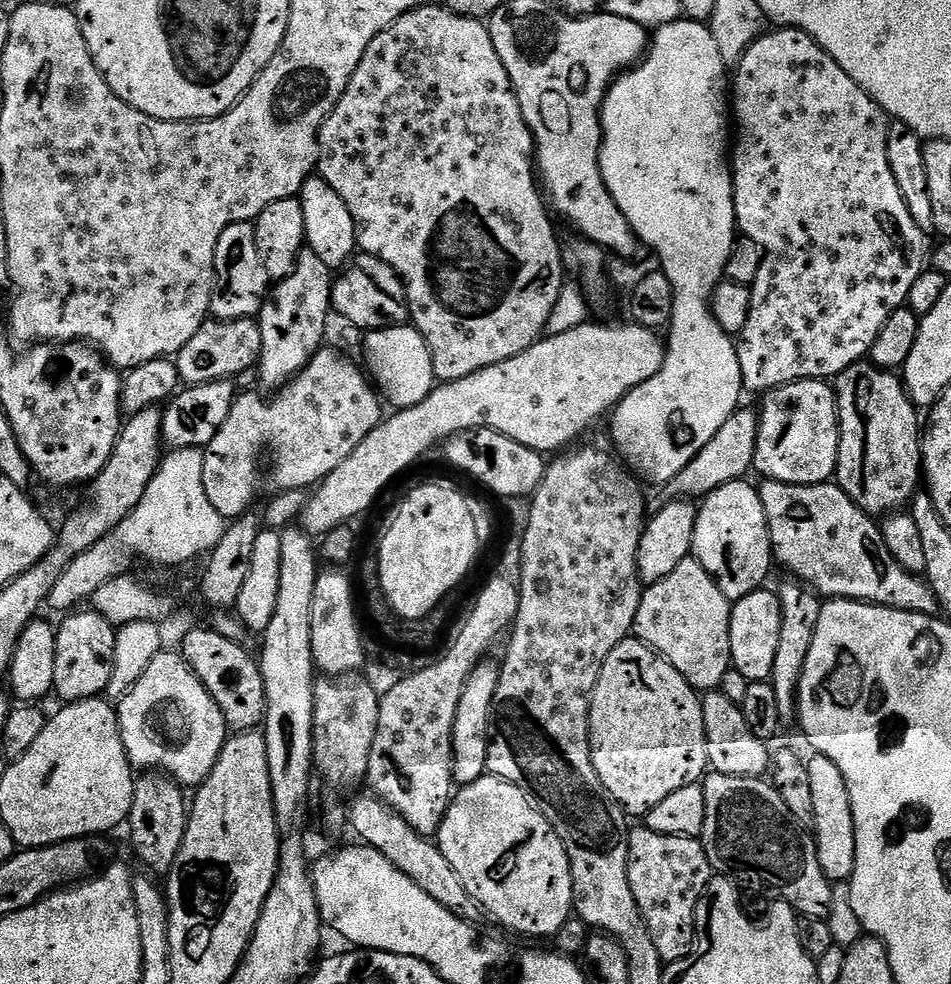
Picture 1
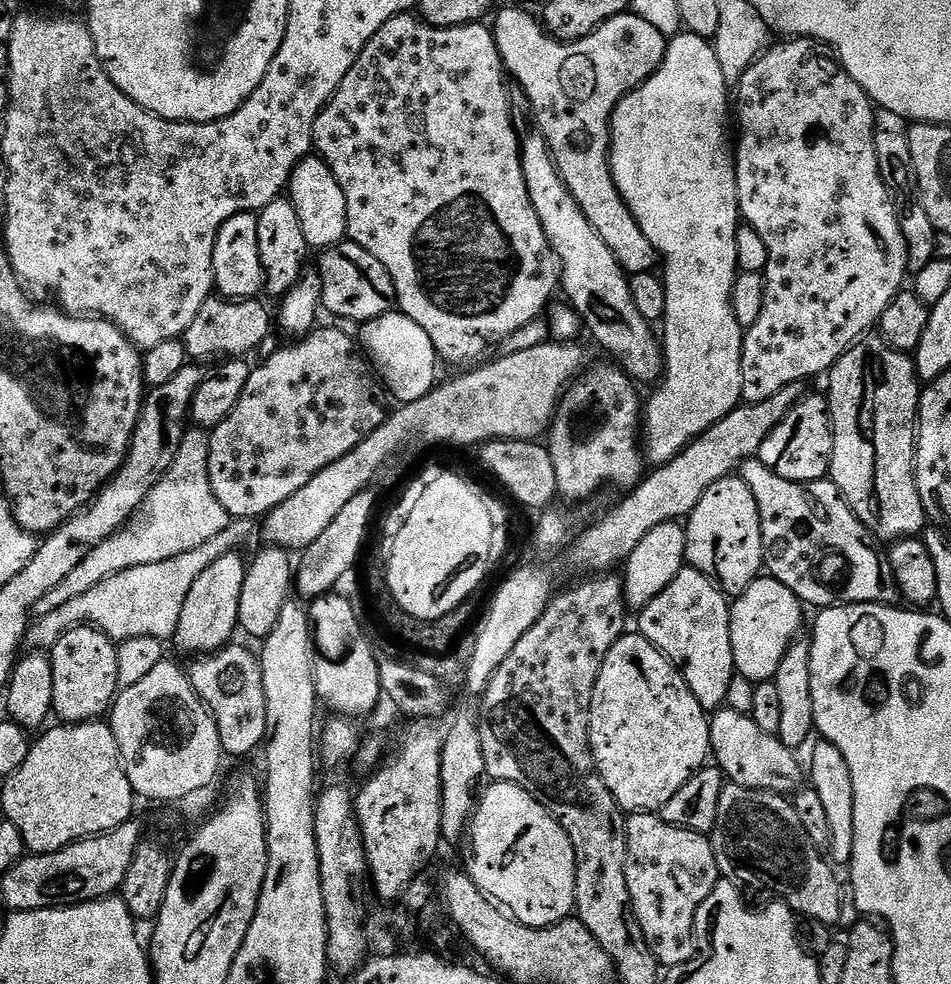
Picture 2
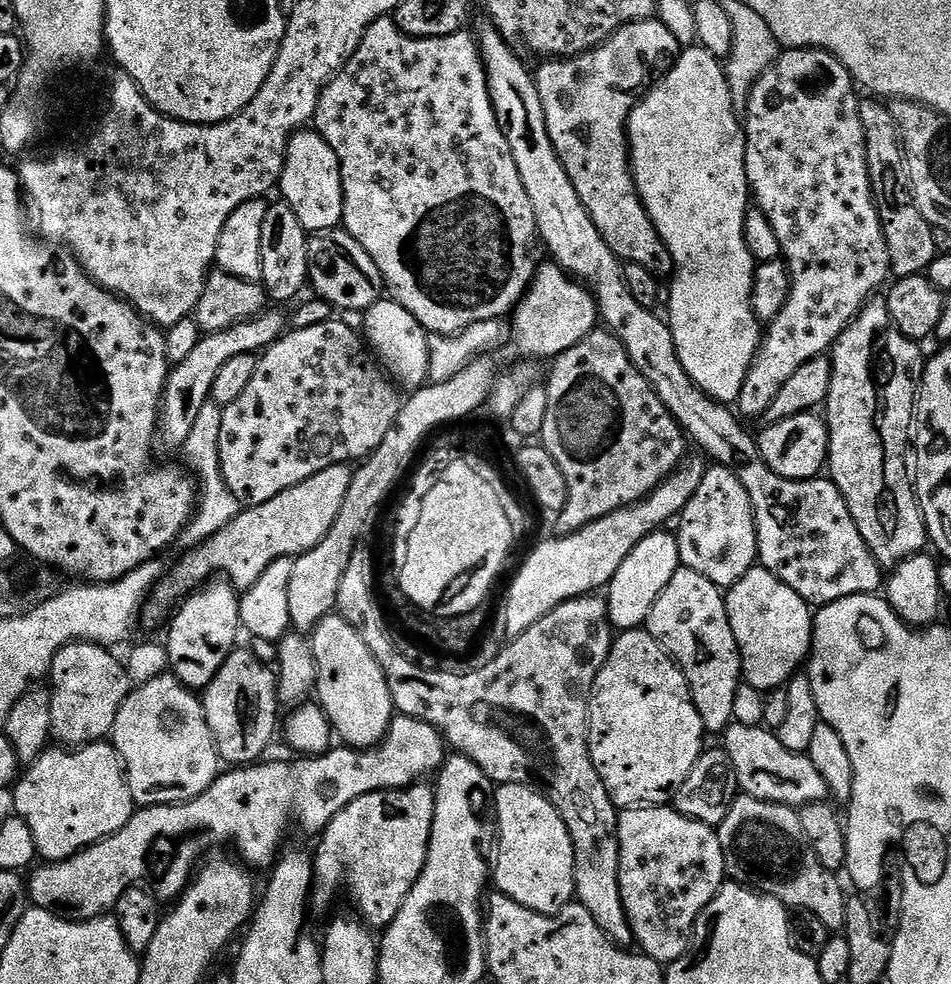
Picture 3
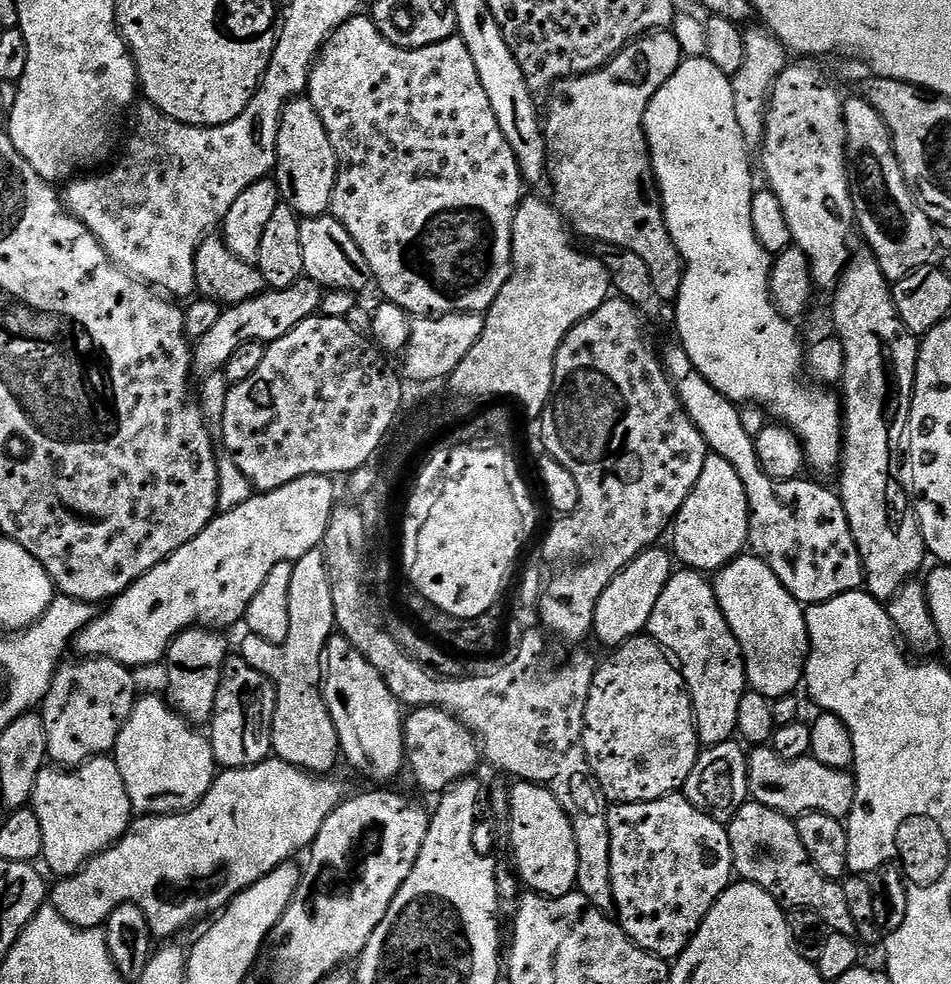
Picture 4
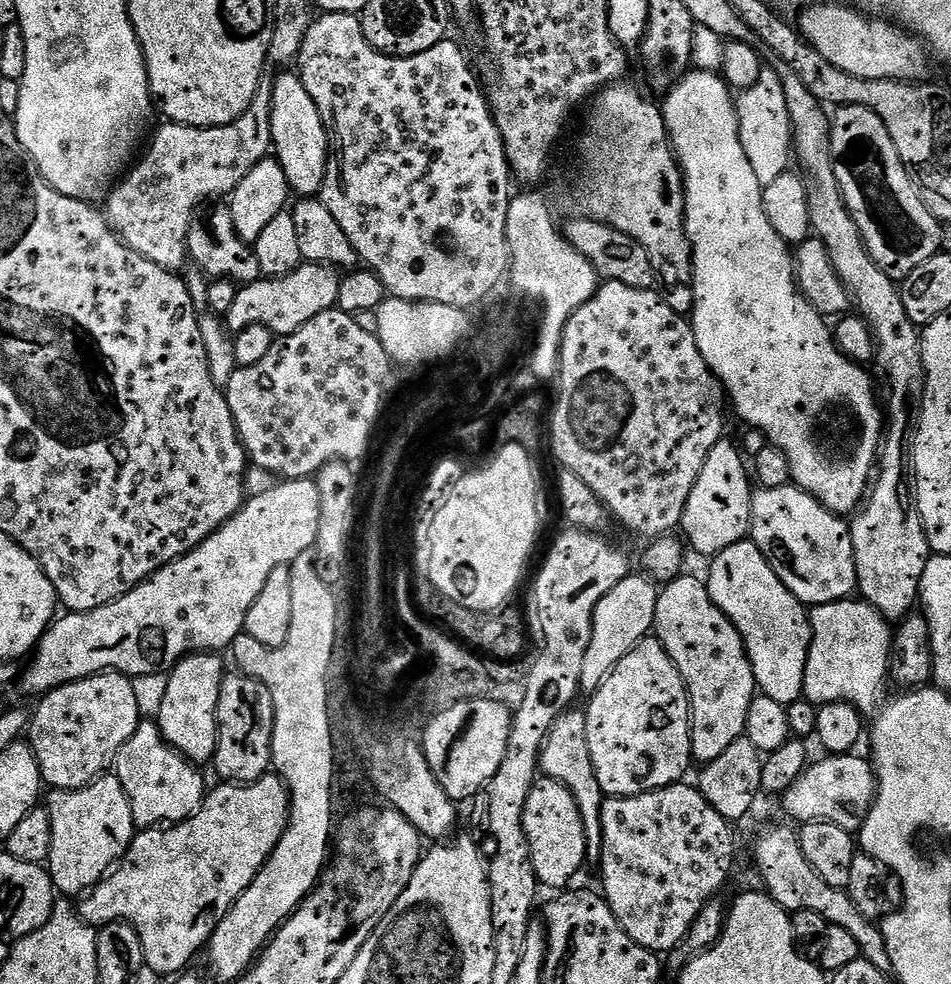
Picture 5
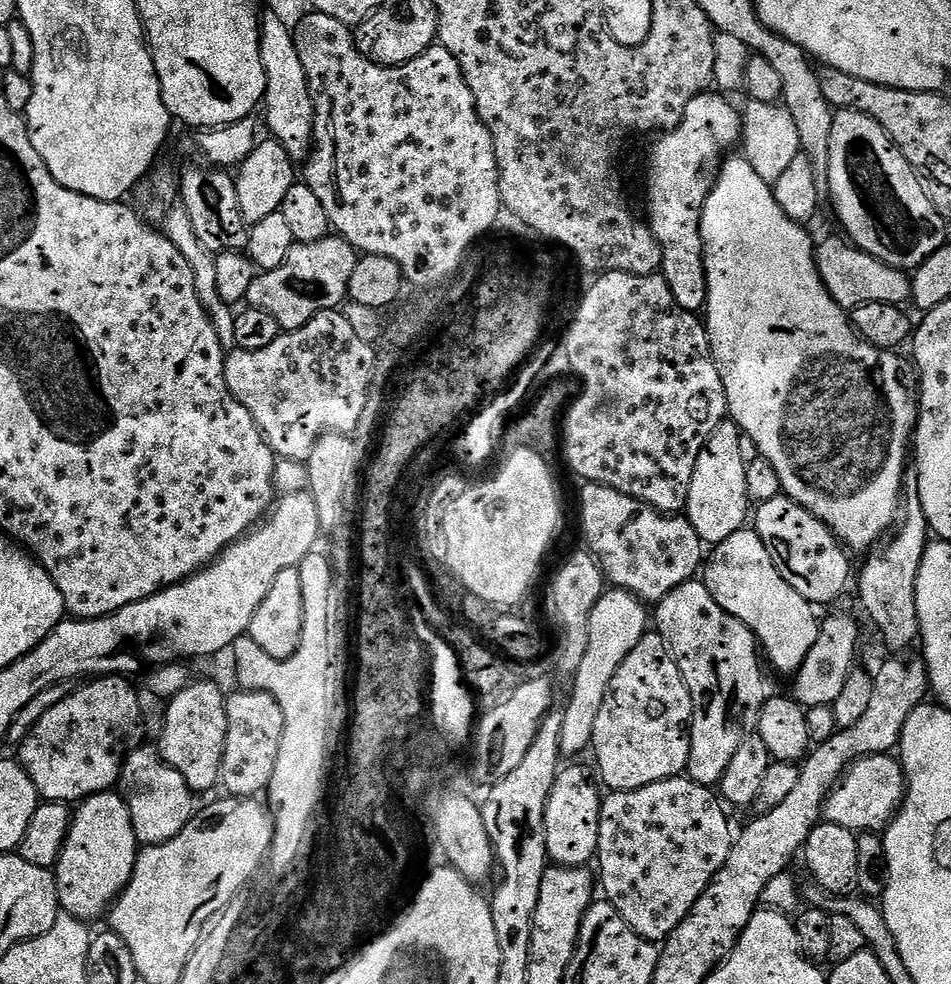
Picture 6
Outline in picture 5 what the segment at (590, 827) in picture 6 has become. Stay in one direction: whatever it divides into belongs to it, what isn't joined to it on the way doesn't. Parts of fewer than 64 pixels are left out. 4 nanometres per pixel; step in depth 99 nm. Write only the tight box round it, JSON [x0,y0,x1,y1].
[524,779,588,890]

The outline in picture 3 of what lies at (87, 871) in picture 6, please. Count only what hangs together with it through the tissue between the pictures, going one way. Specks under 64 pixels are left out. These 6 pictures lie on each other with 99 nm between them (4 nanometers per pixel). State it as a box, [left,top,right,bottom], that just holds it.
[11,742,134,862]

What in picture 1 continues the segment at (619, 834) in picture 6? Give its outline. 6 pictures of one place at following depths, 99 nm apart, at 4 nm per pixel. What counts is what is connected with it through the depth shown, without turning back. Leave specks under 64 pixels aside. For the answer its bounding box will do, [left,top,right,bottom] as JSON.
[628,826,714,965]

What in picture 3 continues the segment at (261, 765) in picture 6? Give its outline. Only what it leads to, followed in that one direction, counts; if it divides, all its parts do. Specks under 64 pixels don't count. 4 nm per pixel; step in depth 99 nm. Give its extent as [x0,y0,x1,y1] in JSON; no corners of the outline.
[202,646,278,766]

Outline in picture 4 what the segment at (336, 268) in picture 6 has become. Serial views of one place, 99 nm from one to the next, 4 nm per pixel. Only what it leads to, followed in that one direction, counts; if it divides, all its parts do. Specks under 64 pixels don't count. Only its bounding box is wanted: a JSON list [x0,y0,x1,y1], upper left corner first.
[192,278,322,377]

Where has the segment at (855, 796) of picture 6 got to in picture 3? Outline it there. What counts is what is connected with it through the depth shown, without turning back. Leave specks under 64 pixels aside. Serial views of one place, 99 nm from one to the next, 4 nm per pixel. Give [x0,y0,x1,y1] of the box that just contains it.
[722,723,829,809]

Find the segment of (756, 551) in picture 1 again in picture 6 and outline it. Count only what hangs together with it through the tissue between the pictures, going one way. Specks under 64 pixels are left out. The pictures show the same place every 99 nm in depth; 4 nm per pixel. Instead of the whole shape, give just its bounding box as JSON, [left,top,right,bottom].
[686,418,750,545]

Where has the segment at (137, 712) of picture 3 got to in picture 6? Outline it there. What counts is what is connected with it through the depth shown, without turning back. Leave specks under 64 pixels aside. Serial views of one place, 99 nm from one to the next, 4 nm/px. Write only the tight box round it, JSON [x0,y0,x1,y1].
[118,746,198,846]

